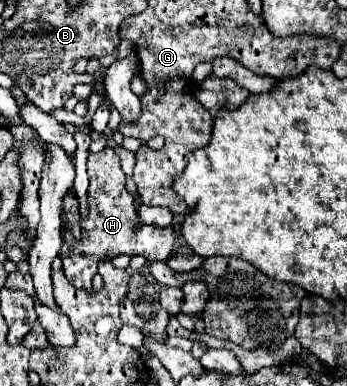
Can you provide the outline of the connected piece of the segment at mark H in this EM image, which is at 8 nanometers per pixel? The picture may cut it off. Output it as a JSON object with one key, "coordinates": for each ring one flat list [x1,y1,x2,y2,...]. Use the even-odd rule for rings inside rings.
{"coordinates":[[106,147,100,153,90,153,88,165,90,165,88,167,90,215,88,219,80,219,82,239,76,241,74,245,64,243,60,249,60,257,68,281,78,289,92,291,92,277,96,275,96,265,100,259,112,259,118,253,126,253,126,255,144,255,146,259,166,261,172,255,172,247,174,247,174,227,142,225,140,229,134,229,136,225,134,199,126,189,126,175,120,167,120,157,114,153,112,147]]}

